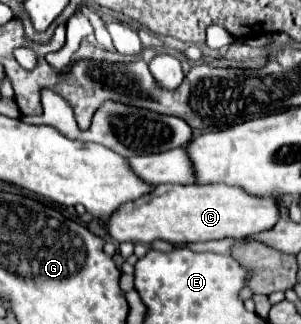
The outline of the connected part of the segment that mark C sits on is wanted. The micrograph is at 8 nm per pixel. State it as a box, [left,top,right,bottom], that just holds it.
[108,183,280,245]

